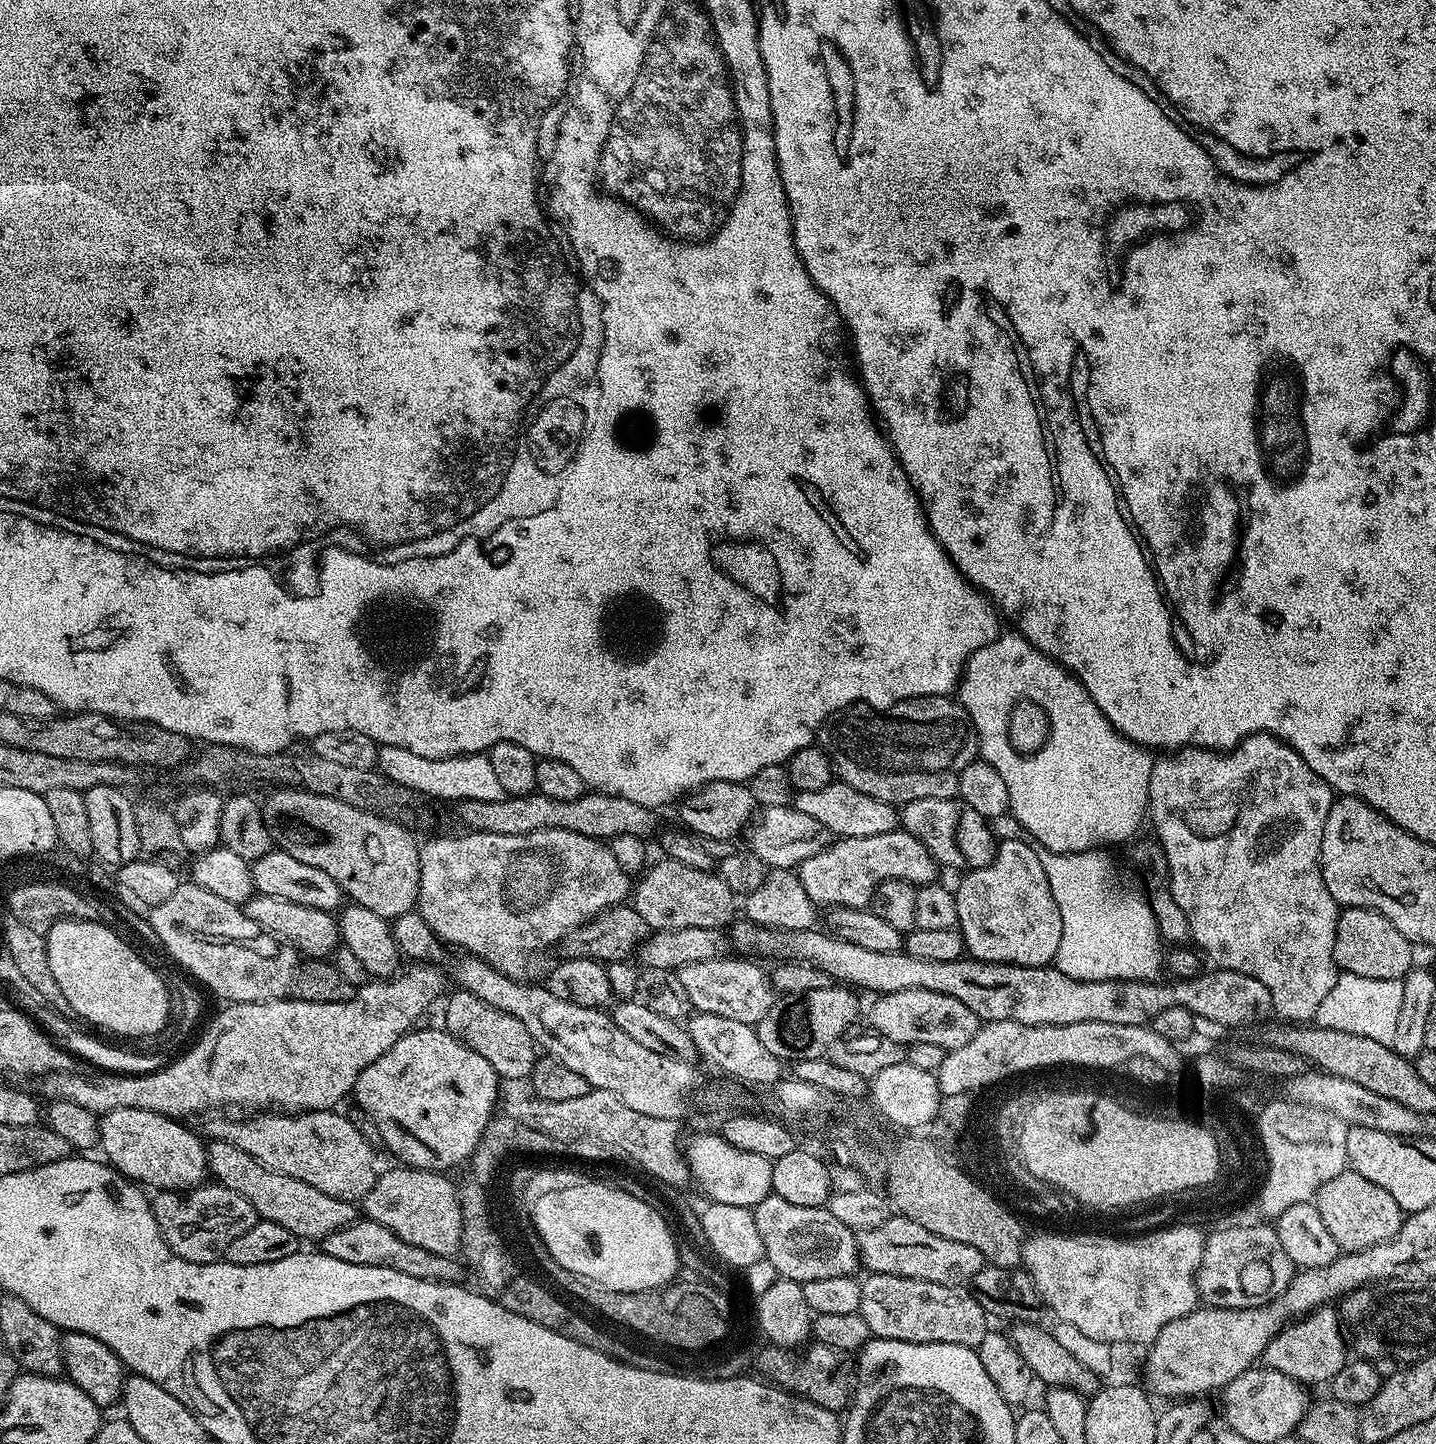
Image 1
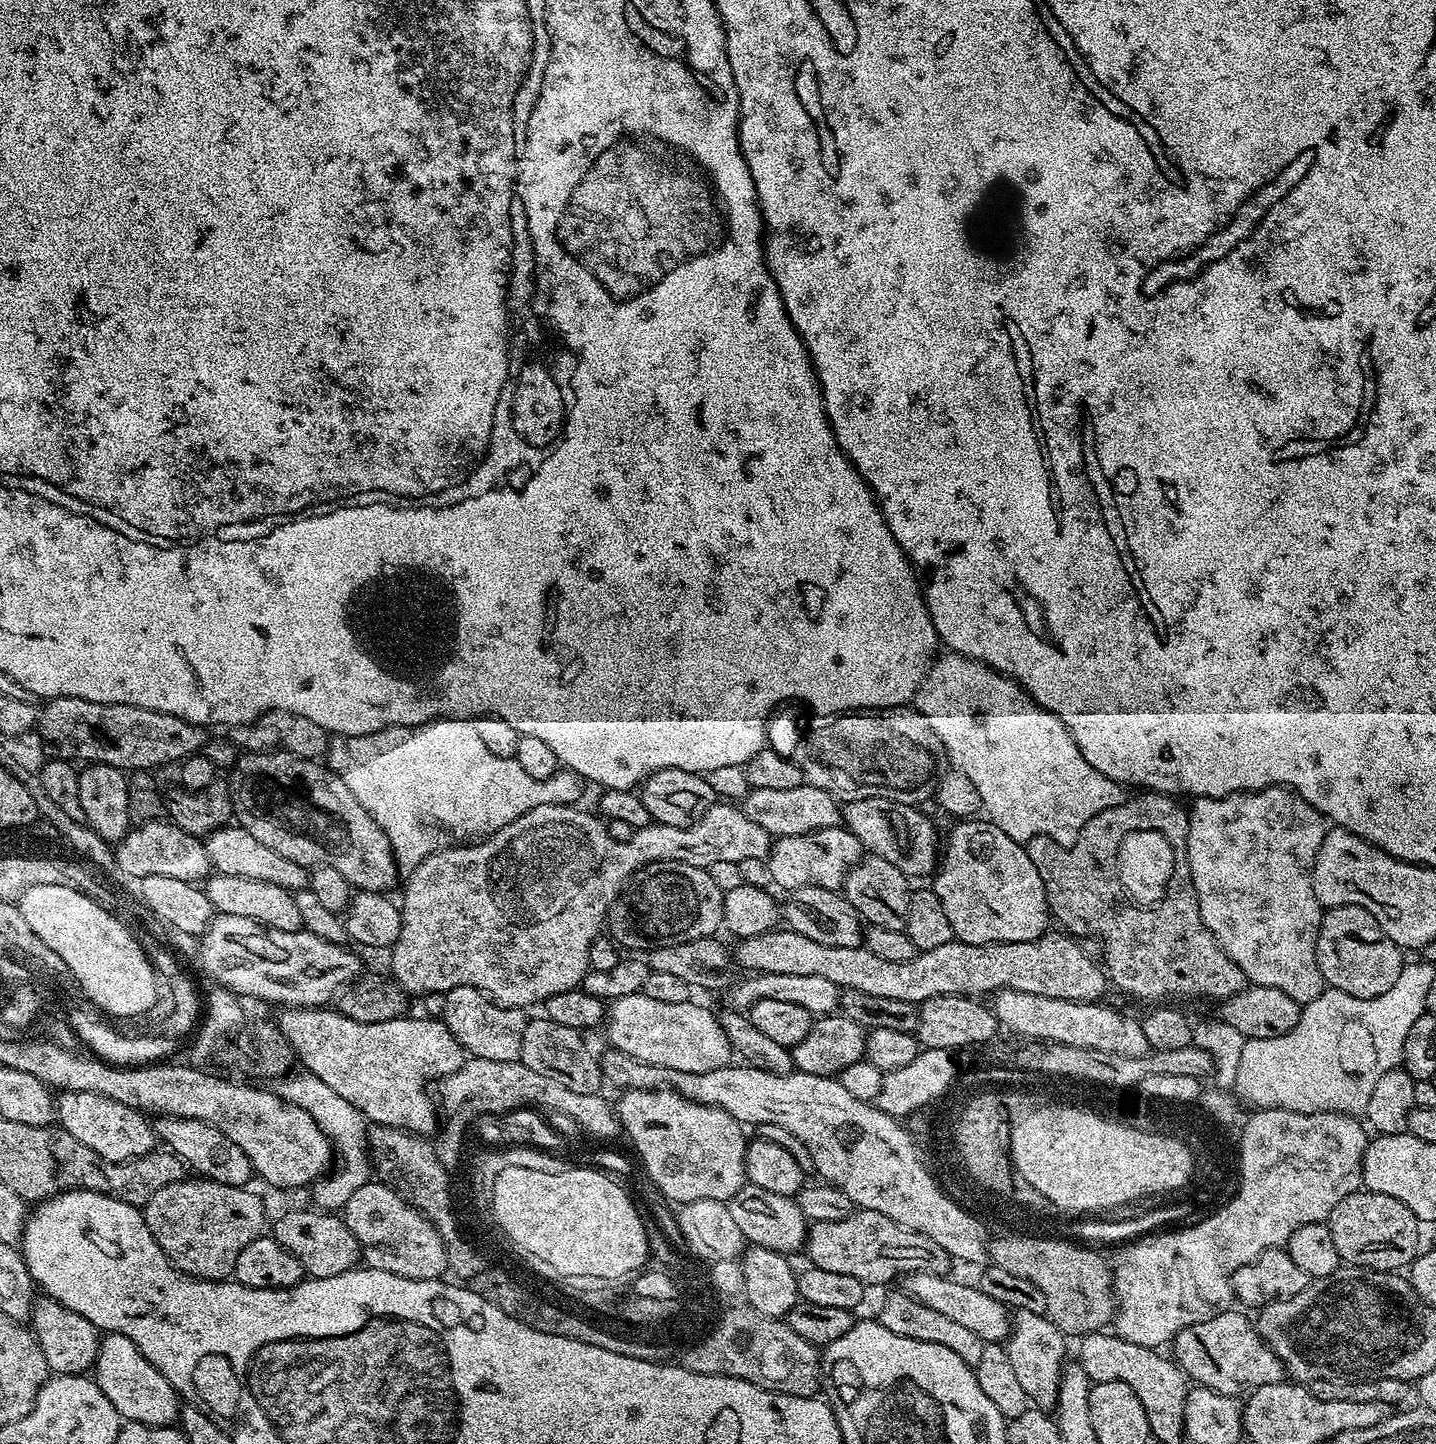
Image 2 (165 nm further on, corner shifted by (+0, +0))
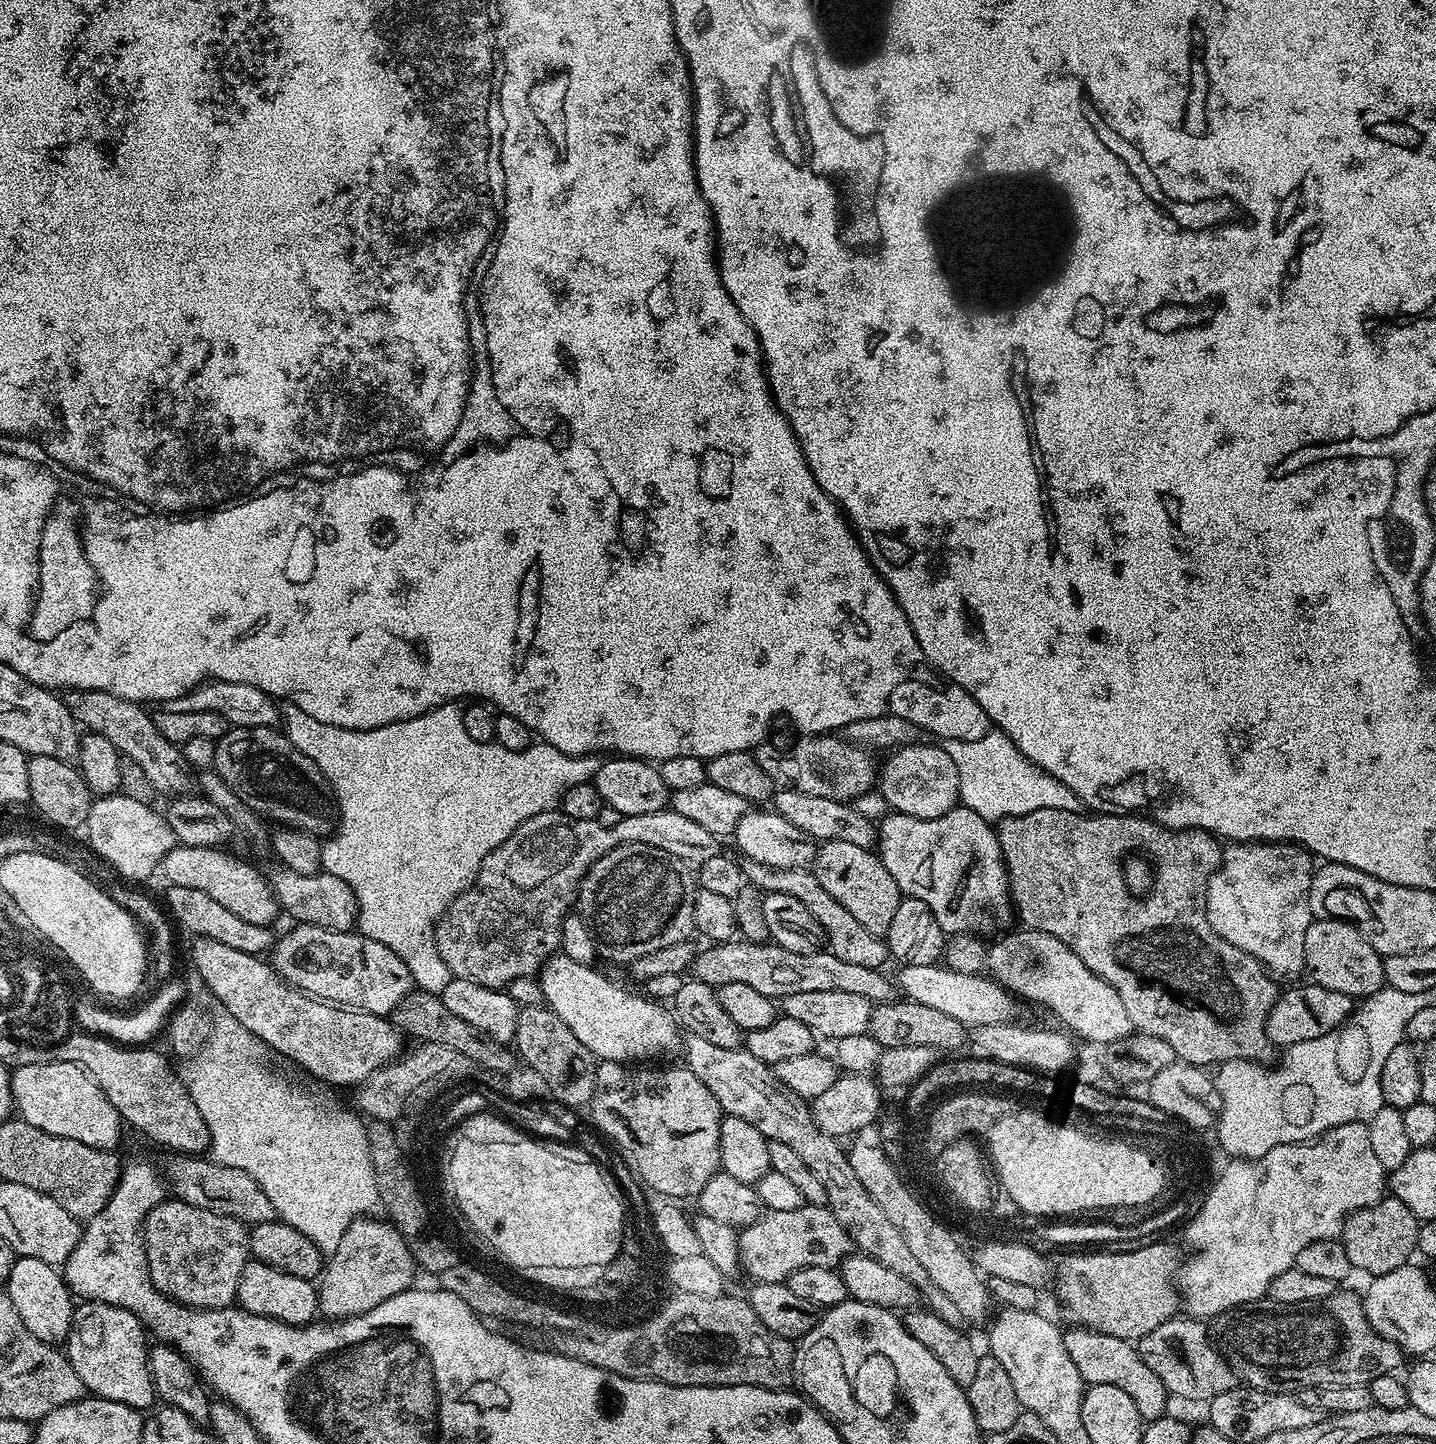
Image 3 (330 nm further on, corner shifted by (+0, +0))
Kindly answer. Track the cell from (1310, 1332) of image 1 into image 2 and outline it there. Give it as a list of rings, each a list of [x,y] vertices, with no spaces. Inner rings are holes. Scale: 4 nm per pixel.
[[[1229,1310],[1206,1322],[1186,1326],[1172,1341],[1174,1360],[1189,1381],[1201,1388],[1237,1398],[1267,1384],[1279,1384],[1285,1379],[1286,1369],[1271,1345],[1265,1343],[1255,1323],[1237,1310]]]

